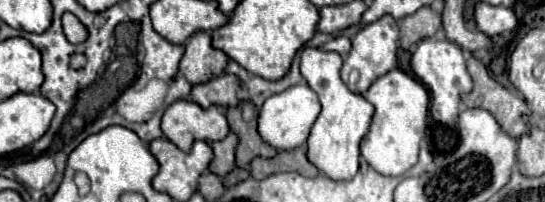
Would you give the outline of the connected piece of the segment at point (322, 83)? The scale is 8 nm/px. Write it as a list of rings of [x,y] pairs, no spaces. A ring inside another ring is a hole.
[[[310,47],[302,51],[300,73],[306,79],[306,83],[318,93],[322,103],[322,111],[306,143],[308,159],[330,179],[348,181],[358,173],[360,141],[368,133],[368,127],[374,115],[374,105],[368,103],[362,95],[352,93],[342,83],[340,67],[342,67],[342,57],[334,51],[322,51],[322,49],[310,49]]]

